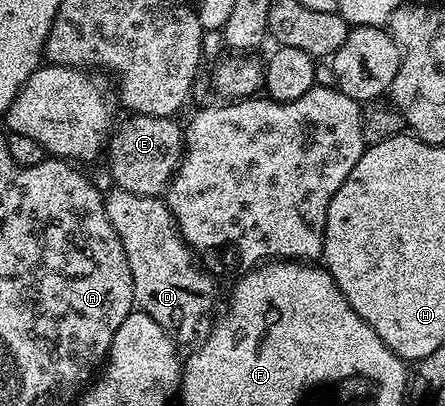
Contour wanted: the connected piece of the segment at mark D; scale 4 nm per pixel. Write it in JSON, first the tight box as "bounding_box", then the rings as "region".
{"bounding_box":[103,187,219,345],"region":[[[117,187],[110,191],[103,197],[105,214],[109,214],[109,222],[113,222],[113,230],[125,246],[138,311],[149,314],[180,345],[189,343],[203,316],[215,308],[219,288],[214,278],[195,265],[196,253],[175,227],[175,219],[160,197],[129,194],[129,190]]]}

